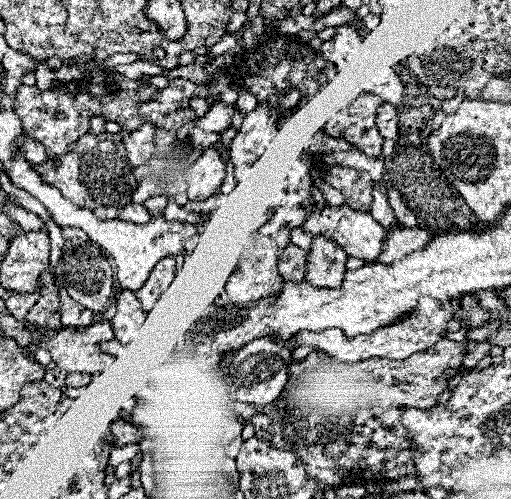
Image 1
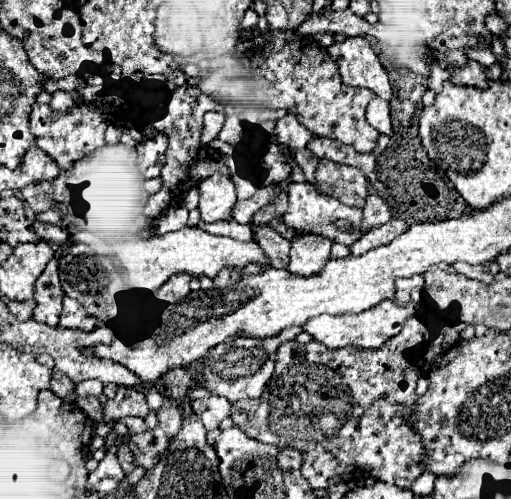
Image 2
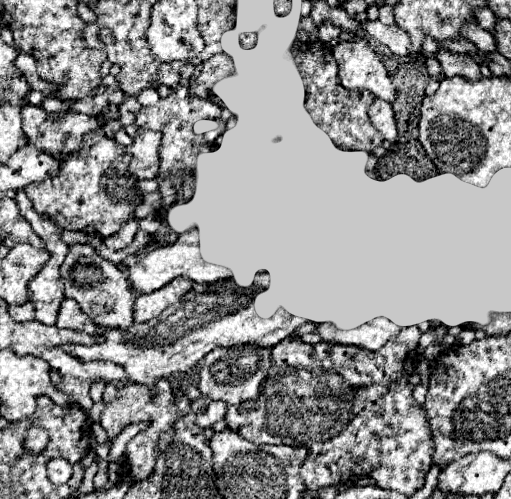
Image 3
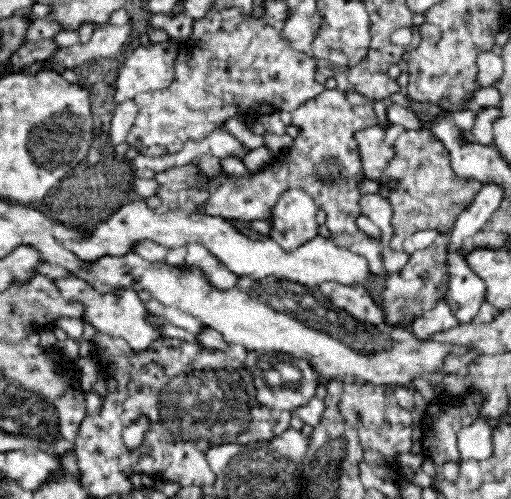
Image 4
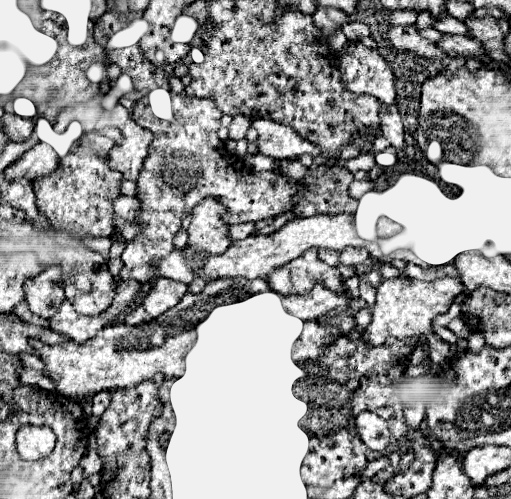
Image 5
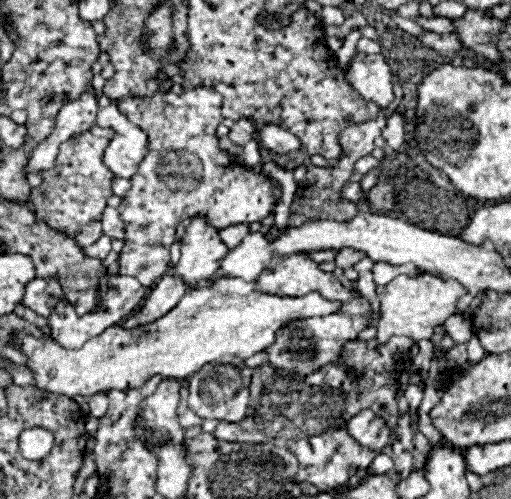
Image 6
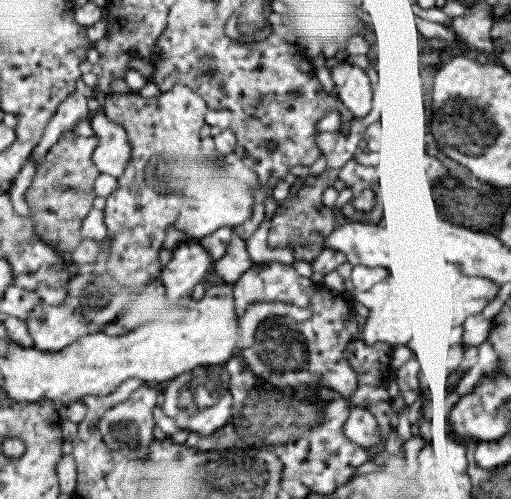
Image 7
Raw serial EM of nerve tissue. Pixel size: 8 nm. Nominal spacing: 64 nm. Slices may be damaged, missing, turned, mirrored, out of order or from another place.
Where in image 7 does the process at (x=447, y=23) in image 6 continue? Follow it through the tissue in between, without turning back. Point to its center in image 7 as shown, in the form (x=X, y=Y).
(x=437, y=16)

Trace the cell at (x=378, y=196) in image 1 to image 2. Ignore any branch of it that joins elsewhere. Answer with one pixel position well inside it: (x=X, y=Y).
(x=376, y=213)

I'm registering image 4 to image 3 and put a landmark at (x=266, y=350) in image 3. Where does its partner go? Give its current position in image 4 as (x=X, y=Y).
(x=244, y=350)

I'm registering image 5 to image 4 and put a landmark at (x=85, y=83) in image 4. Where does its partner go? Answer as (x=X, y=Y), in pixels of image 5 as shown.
(x=425, y=83)

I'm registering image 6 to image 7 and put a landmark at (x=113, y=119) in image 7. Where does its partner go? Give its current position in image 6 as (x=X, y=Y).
(x=122, y=117)

